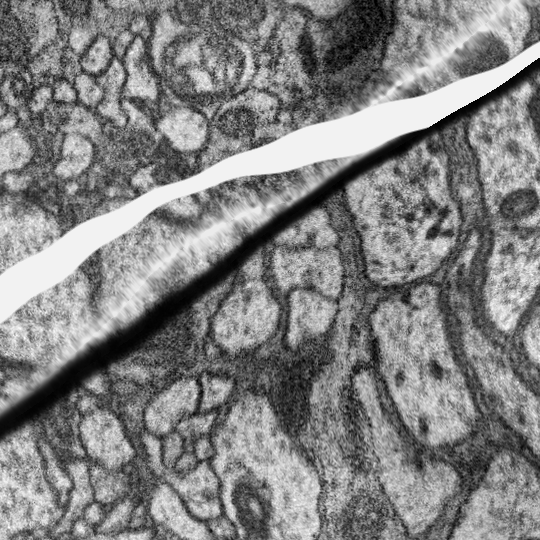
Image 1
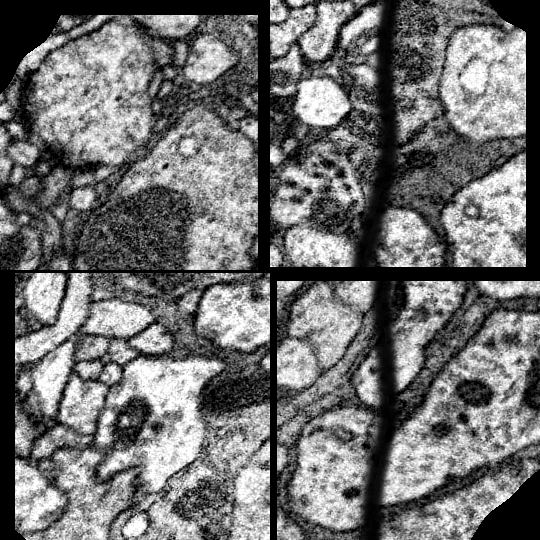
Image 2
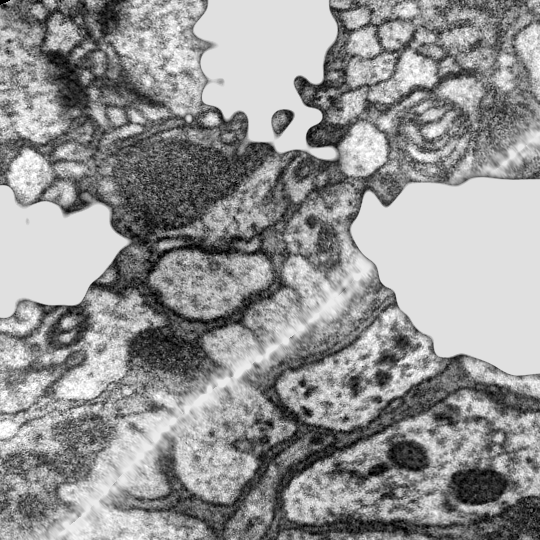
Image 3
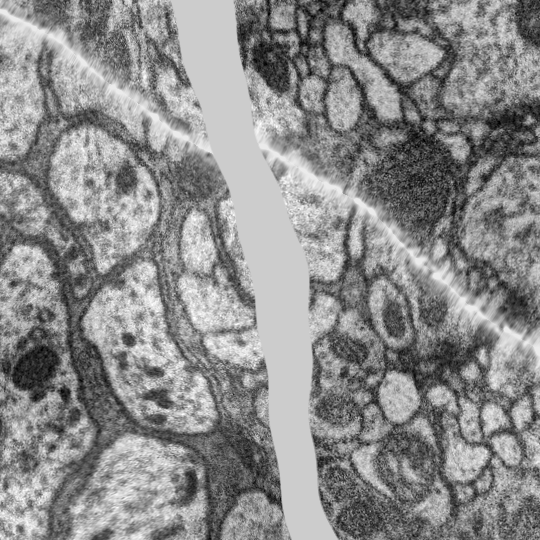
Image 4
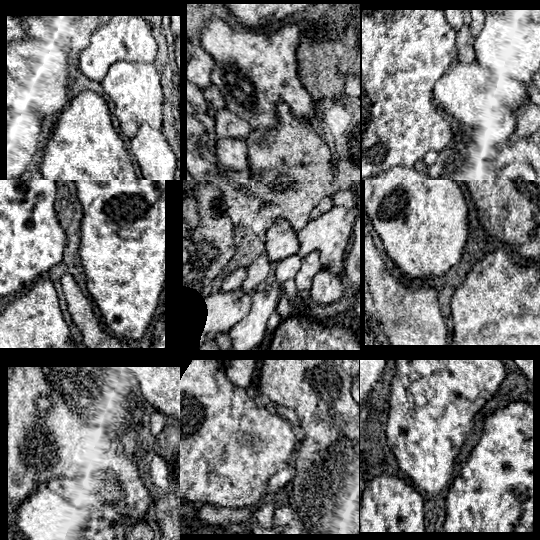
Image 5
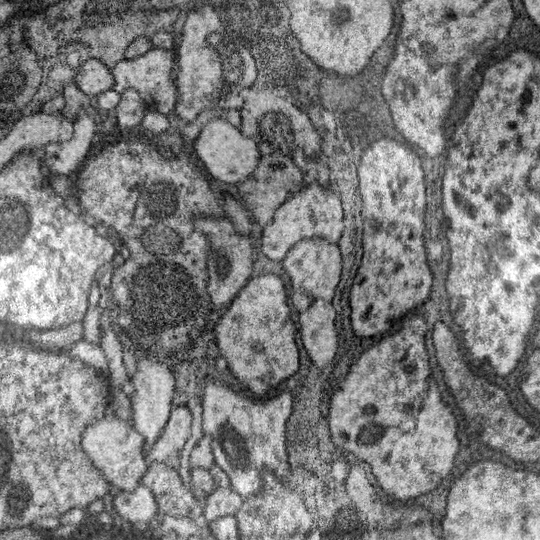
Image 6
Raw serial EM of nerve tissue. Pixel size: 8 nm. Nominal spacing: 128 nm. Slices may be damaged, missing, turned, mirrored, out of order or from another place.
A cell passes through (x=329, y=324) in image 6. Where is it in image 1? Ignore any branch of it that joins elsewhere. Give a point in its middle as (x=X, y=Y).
(x=309, y=314)

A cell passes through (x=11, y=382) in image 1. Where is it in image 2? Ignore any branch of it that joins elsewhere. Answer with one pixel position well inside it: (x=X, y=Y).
(x=22, y=153)

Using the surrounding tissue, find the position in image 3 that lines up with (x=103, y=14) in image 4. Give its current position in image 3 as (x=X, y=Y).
(x=31, y=452)

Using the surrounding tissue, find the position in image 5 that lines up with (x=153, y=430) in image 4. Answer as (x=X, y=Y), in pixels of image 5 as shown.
(x=414, y=480)

